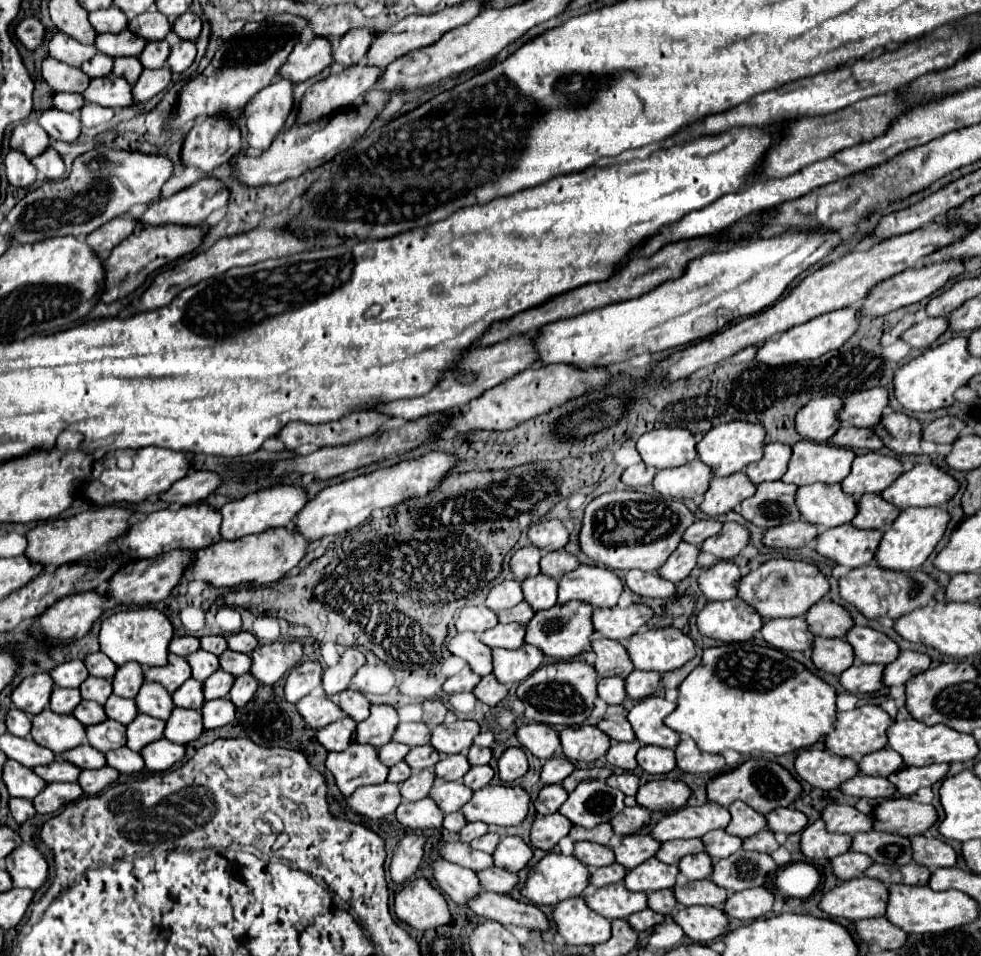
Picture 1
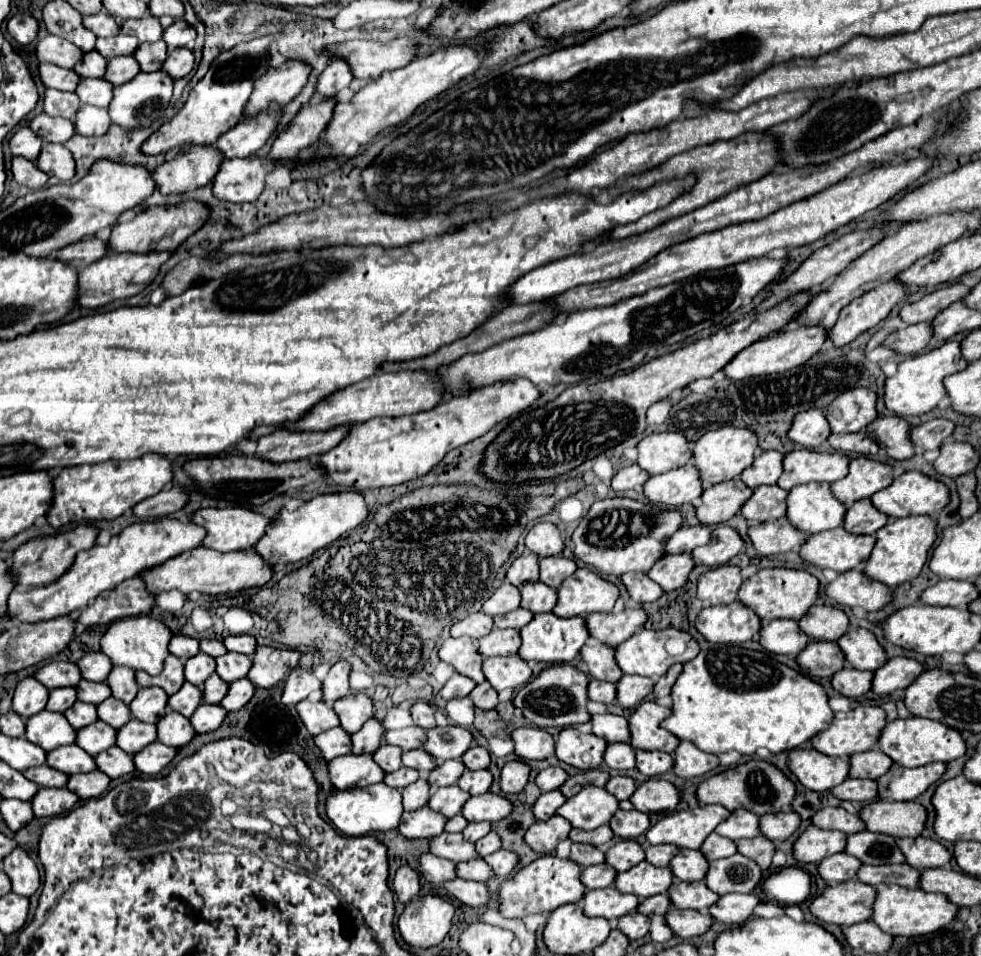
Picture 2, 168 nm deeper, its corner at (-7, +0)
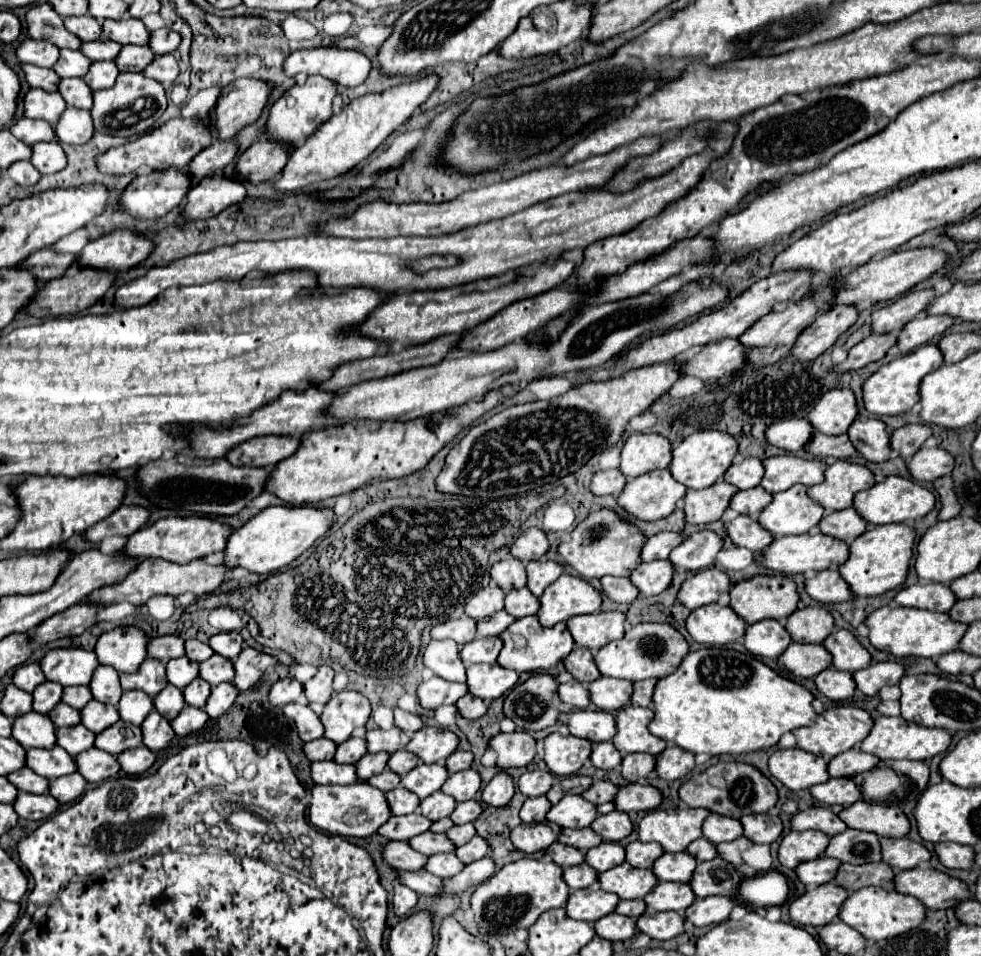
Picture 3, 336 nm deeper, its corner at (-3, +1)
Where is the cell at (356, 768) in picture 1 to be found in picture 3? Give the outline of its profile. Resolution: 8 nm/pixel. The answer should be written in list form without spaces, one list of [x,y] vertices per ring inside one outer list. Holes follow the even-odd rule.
[[[334,760],[312,762],[310,776],[312,776],[314,784],[352,784],[352,782],[358,782],[354,766],[336,764]]]

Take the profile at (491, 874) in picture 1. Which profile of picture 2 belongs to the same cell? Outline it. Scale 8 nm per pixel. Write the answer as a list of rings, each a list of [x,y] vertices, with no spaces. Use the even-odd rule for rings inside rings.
[[[484,859],[468,861],[468,863],[462,863],[462,865],[456,865],[456,873],[458,873],[460,879],[482,881],[482,883],[488,883],[488,881],[494,877],[492,867],[490,867]]]

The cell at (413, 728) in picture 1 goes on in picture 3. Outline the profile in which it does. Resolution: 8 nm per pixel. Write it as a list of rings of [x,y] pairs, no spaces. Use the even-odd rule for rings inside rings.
[[[374,728],[374,730],[366,732],[368,752],[388,752],[388,754],[392,754],[396,750],[402,750],[408,742],[410,742],[408,734],[402,732],[400,728],[390,728],[390,730]]]

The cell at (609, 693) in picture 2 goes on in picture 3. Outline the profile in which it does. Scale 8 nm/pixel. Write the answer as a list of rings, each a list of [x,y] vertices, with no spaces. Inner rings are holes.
[[[568,680],[568,682],[560,684],[558,696],[560,696],[562,702],[572,704],[578,710],[588,708],[588,704],[590,704],[590,694],[586,694],[586,686],[578,684],[578,680]]]

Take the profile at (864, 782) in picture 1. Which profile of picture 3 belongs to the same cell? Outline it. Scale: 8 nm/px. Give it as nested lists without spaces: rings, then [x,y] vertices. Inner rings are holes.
[[[830,778],[824,784],[816,784],[810,788],[810,794],[814,800],[822,804],[840,804],[840,806],[850,806],[856,800],[860,800],[860,790],[850,778]],[[858,796],[858,798],[852,798]]]

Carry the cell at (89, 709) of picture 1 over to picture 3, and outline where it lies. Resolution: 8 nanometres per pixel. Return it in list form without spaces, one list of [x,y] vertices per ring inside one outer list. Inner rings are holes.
[[[58,704],[58,706],[54,706],[54,710],[48,714],[48,718],[52,720],[52,724],[56,726],[56,728],[60,728],[60,726],[76,726],[76,724],[80,724],[80,716],[78,716],[78,710],[74,710],[74,708],[70,708],[70,706],[66,706],[66,704]]]

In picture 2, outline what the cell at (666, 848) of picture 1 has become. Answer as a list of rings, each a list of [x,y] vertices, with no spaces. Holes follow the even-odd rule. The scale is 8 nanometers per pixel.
[[[646,845],[646,861],[650,861],[656,867],[668,867],[678,851],[680,847],[674,845]]]

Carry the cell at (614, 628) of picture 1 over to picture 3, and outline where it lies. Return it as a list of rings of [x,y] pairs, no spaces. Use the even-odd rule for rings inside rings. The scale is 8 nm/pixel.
[[[594,612],[590,616],[574,616],[566,626],[574,644],[596,652],[608,642],[624,636],[624,620],[626,616],[622,612]]]

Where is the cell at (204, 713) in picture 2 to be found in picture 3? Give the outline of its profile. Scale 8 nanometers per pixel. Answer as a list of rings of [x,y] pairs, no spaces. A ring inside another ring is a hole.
[[[184,706],[180,710],[180,714],[170,722],[172,730],[178,734],[178,736],[186,736],[190,732],[196,732],[200,730],[204,724],[206,724],[208,716],[204,710],[200,708],[194,708],[194,706]]]

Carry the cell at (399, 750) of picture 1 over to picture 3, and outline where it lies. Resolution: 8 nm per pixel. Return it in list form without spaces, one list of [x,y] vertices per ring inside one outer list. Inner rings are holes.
[[[386,752],[364,754],[364,756],[356,762],[356,774],[358,774],[358,780],[368,782],[372,776],[380,774],[382,770],[386,770],[388,758],[390,758],[390,754],[386,754]]]

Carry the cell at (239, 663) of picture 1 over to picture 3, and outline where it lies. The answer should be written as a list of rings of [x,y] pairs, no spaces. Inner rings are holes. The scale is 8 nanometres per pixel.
[[[214,654],[200,664],[200,674],[198,676],[202,680],[206,680],[210,686],[218,686],[222,682],[232,682],[234,668],[232,668],[230,660],[226,660],[224,656]]]

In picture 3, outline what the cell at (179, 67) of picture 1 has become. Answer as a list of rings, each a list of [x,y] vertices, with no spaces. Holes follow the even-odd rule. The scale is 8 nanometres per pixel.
[[[166,54],[166,56],[156,56],[142,74],[160,82],[164,88],[170,88],[174,80],[178,78],[180,70],[178,70],[178,62],[174,60],[174,56]]]

